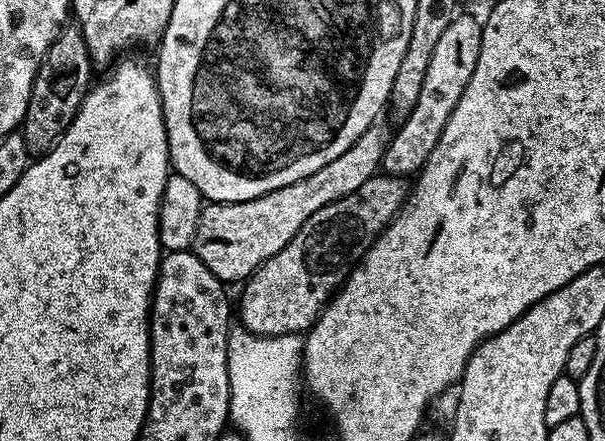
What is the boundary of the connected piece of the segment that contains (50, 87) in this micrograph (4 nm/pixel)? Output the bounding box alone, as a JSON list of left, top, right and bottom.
[21,26,93,153]

